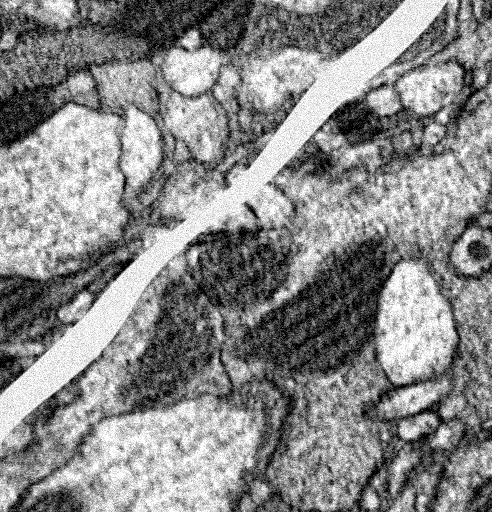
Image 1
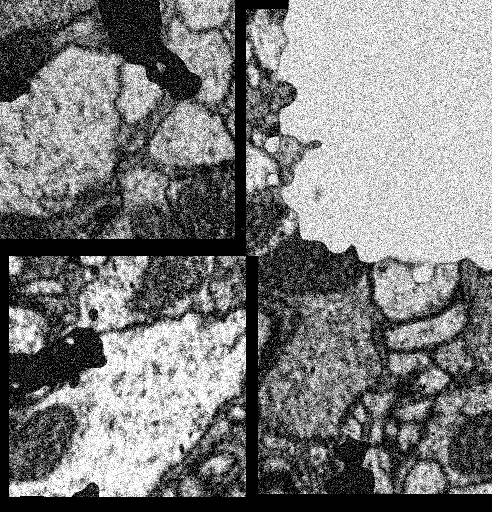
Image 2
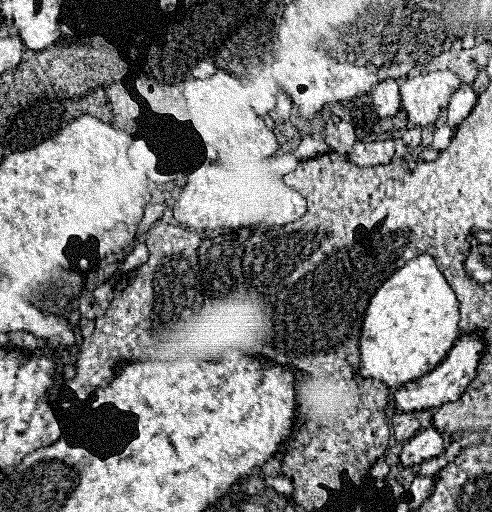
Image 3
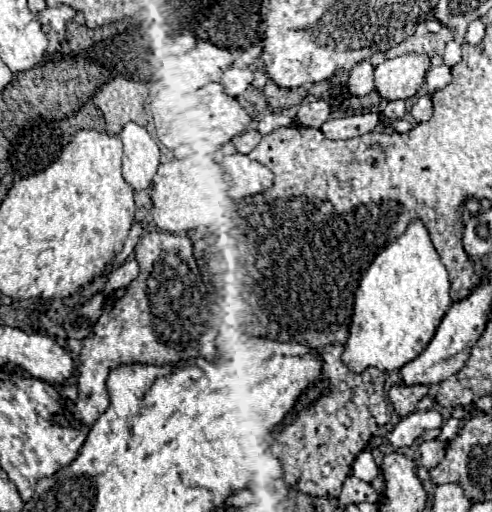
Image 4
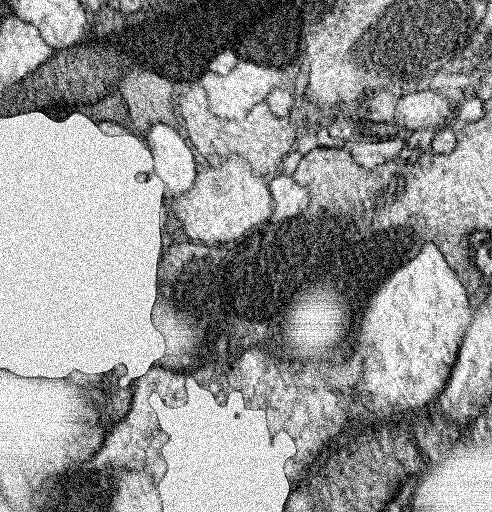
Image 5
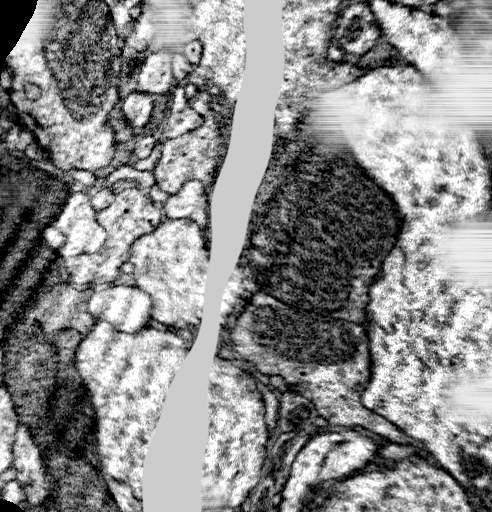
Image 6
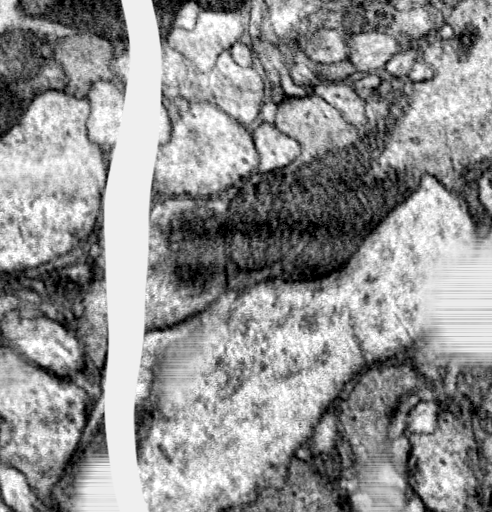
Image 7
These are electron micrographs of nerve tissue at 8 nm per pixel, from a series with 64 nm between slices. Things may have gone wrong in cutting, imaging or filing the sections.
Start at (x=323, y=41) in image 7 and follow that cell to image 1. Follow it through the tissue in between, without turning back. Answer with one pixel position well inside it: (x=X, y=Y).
(x=386, y=102)

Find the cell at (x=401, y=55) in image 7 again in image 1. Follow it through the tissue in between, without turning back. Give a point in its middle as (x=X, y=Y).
(x=404, y=145)

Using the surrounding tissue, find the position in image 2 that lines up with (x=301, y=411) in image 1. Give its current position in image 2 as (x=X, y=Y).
(x=287, y=331)

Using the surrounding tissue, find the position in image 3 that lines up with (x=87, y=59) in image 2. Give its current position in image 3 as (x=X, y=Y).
(x=101, y=131)

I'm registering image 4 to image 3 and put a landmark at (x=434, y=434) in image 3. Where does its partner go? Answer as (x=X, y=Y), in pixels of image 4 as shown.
(x=434, y=408)

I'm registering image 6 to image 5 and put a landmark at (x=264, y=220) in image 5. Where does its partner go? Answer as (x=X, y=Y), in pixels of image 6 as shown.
(x=202, y=232)

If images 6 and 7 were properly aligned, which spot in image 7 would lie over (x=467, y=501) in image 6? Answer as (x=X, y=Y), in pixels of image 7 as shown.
(x=68, y=448)

